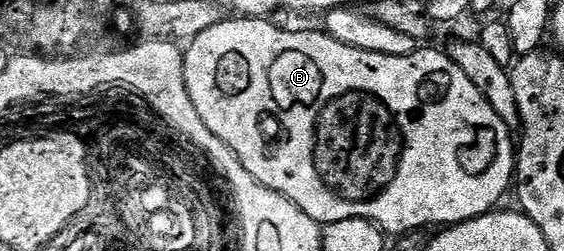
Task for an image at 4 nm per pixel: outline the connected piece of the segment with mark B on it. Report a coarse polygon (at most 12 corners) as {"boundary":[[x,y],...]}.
{"boundary":[[225,19],[202,123],[322,227],[493,212],[517,150],[447,52]]}

